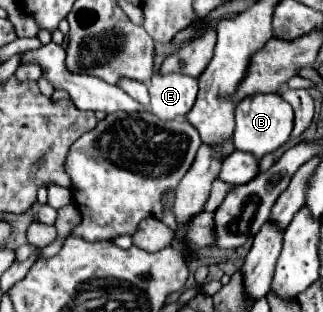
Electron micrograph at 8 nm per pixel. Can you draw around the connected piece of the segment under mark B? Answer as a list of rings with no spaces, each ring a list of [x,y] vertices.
[[[260,93],[246,97],[236,105],[236,129],[232,141],[238,151],[252,153],[256,159],[260,159],[280,149],[290,139],[292,127],[294,127],[292,107],[278,93]]]

